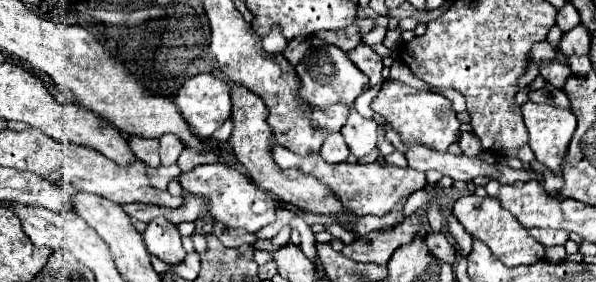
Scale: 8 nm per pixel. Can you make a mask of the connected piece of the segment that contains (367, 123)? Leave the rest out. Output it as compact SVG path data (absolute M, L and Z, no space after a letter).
M351 108L346 124L341 134L356 158L362 158L370 150L376 148L378 138L378 124L374 119L362 117L354 108Z

